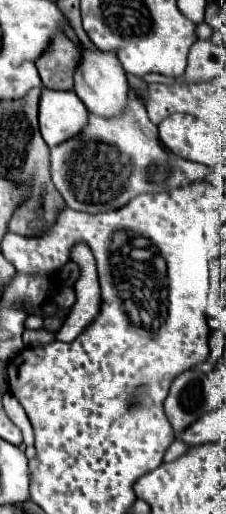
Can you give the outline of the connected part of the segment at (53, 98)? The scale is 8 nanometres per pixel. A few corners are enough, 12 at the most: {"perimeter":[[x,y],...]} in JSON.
{"perimeter":[[43,90],[39,126],[53,148],[81,134],[89,110],[75,92]]}

